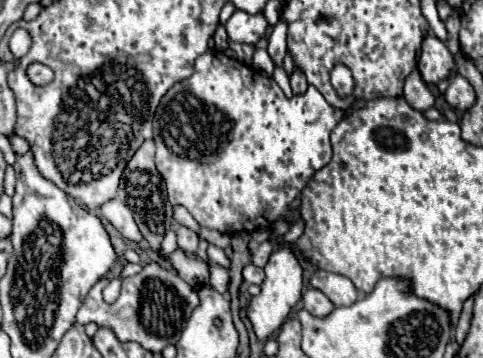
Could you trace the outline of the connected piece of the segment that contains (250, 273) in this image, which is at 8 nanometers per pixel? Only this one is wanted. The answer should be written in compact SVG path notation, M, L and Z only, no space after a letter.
M248 263L242 269L242 279L244 279L244 283L256 283L256 285L260 285L264 281L264 271L260 267L256 267L254 263Z

